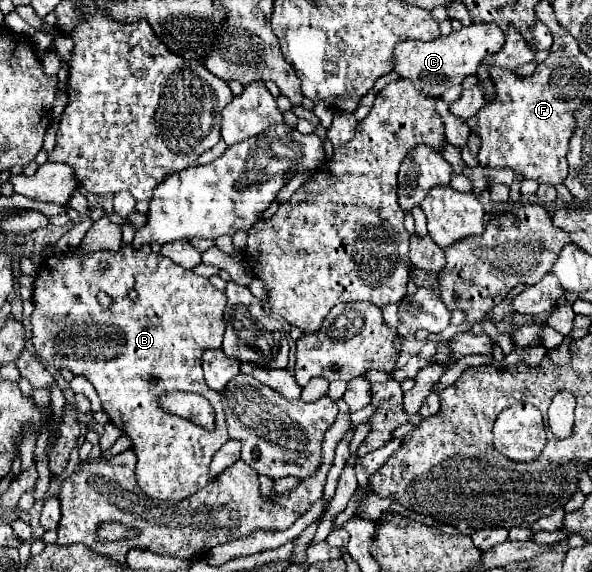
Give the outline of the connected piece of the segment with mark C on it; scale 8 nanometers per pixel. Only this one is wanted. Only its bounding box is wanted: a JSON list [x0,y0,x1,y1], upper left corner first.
[393,23,505,97]

